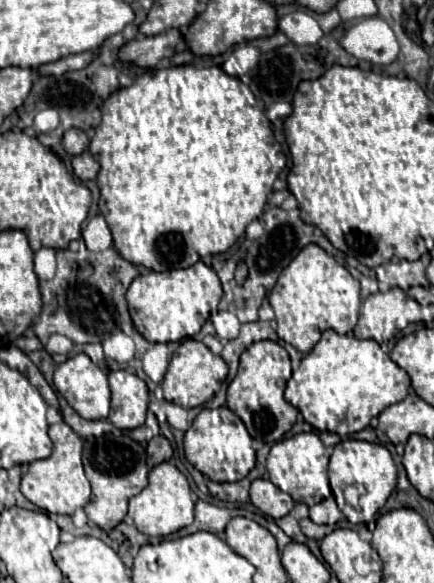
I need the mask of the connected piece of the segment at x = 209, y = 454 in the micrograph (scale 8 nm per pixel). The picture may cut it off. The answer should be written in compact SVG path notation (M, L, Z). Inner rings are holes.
M227 406L215 410L203 408L193 420L191 428L185 432L183 446L185 446L185 458L213 482L237 482L245 478L249 470L253 470L257 460L245 424Z

